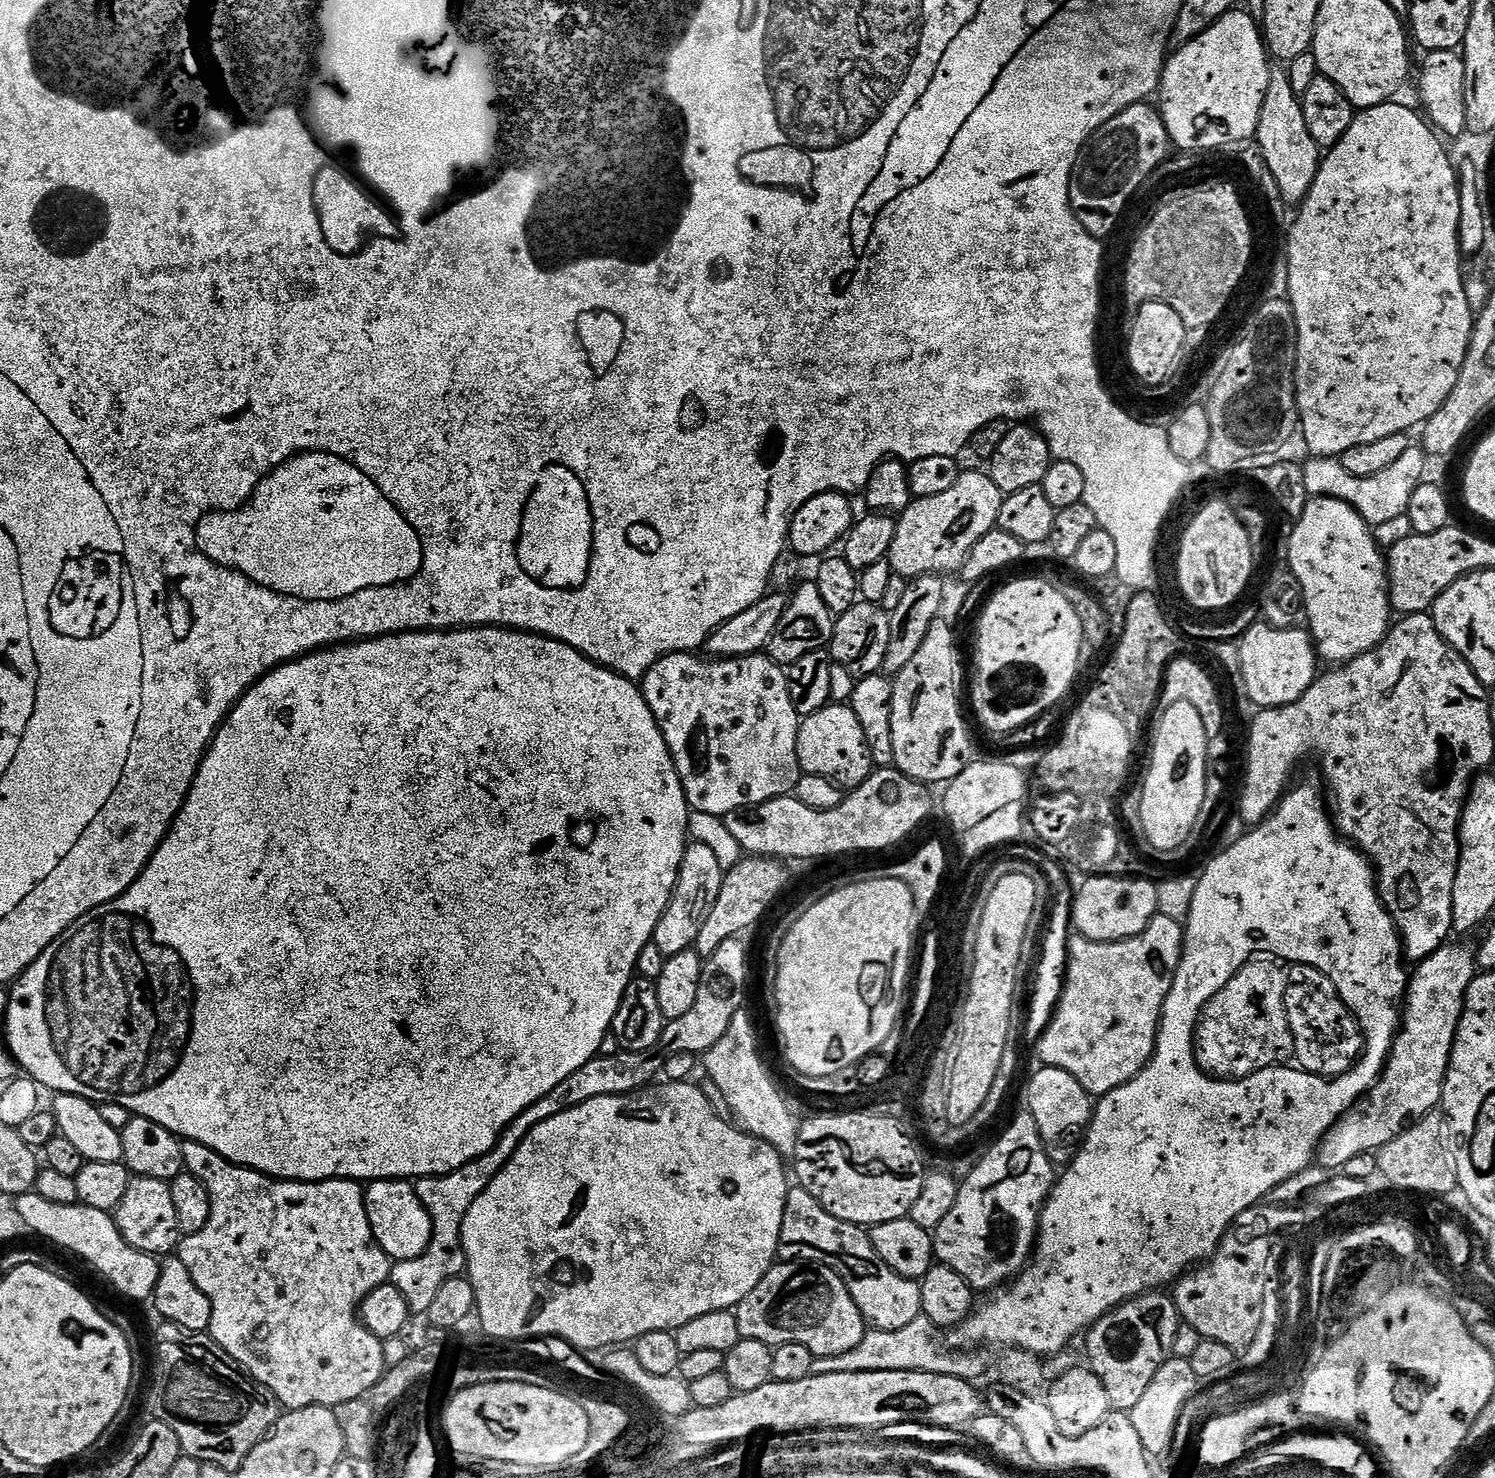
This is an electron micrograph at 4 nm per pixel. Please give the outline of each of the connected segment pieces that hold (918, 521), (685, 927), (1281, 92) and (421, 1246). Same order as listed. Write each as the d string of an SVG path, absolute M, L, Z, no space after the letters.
M961 471L953 488L934 498L913 499L912 505L899 513L896 520L896 537L888 551L888 563L893 573L915 578L940 576L944 572L959 573L978 538L992 531L998 522L1005 495L994 486L987 471Z
M692 842L685 847L672 897L652 935L652 943L658 946L665 958L695 948L698 934L706 918L710 918L714 902L718 902L718 894L722 894L725 871L718 866L718 858L706 846Z
M1273 67L1266 98L1263 99L1262 114L1259 115L1259 128L1254 138L1272 172L1273 184L1279 190L1283 203L1290 204L1293 208L1302 204L1320 169L1322 150L1314 138L1310 137L1300 97L1290 84L1288 73L1283 67Z
M407 1179L371 1181L367 1185L364 1201L366 1202L366 1214L370 1218L370 1230L374 1230L374 1238L378 1242L378 1246L382 1246L382 1250L392 1261L399 1262L418 1258L424 1253L432 1237L432 1219L428 1208L422 1206L415 1187Z

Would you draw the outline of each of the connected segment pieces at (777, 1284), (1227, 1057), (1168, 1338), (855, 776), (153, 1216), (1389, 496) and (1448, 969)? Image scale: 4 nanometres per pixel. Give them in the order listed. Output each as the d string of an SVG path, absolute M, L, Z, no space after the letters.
M777 1262L773 1264L735 1309L741 1340L766 1342L772 1349L786 1342L806 1346L813 1358L840 1357L854 1350L866 1331L864 1315L858 1310L850 1290L830 1270L821 1264L803 1262Z
M1252 964L1252 968L1244 968L1216 1000L1212 1000L1212 1008L1208 1008L1208 1016L1204 1016L1204 1024L1200 1024L1200 1060L1204 1060L1204 1068L1208 1072L1220 1072L1220 1076L1244 1076L1244 1072L1279 1067L1289 1063L1288 1051L1272 1052L1272 1060L1264 1056L1264 1060L1256 1060L1256 1040L1286 1039L1286 1026L1283 1023L1280 992L1284 992L1284 980L1280 980L1280 972L1276 968L1268 968L1268 964Z
M1160 1290L1144 1293L1119 1304L1092 1325L1086 1333L1088 1350L1086 1364L1106 1386L1106 1398L1110 1398L1112 1412L1131 1414L1138 1406L1146 1386L1154 1382L1154 1374L1172 1356L1174 1334L1178 1334L1181 1318L1175 1299Z
M830 702L822 710L801 719L798 762L801 773L830 778L845 790L857 788L874 771L871 748L851 706Z
M133 1176L130 1186L126 1186L122 1202L116 1207L114 1219L122 1238L126 1238L126 1242L134 1246L134 1250L157 1258L175 1253L182 1239L178 1213L174 1211L174 1198L170 1195L170 1183L166 1180Z
M1413 446L1380 476L1370 478L1354 478L1350 470L1341 466L1339 459L1330 456L1312 456L1303 461L1302 467L1306 478L1306 490L1309 497L1325 496L1346 502L1350 507L1356 508L1361 518L1370 526L1376 524L1392 524L1396 519L1403 517L1410 506L1410 498L1414 490L1425 479L1424 467L1430 463L1423 447Z
M1455 942L1445 944L1444 947L1438 949L1434 954L1430 954L1424 960L1419 961L1419 963L1411 969L1408 990L1406 993L1406 1011L1402 1016L1402 1027L1399 1029L1398 1035L1393 1043L1392 1051L1384 1065L1384 1070L1381 1072L1379 1080L1377 1080L1376 1085L1372 1088L1371 1092L1367 1093L1366 1098L1357 1100L1356 1103L1341 1116L1340 1123L1328 1133L1324 1143L1320 1145L1318 1149L1318 1164L1321 1167L1329 1170L1342 1170L1346 1166L1346 1162L1350 1162L1350 1158L1354 1158L1358 1154L1376 1152L1382 1146L1386 1146L1386 1142L1398 1138L1398 1134L1404 1131L1409 1122L1418 1121L1423 1116L1427 1116L1428 1113L1437 1111L1438 1105L1444 1098L1444 1079L1448 1076L1448 1063L1452 1057L1452 1047L1454 1046L1454 1038L1456 1037L1456 1031L1458 1030L1460 1015L1464 1013L1464 999L1468 993L1470 982L1477 975L1478 965L1476 963L1475 951L1473 951L1472 948L1468 949L1464 944L1455 944Z

